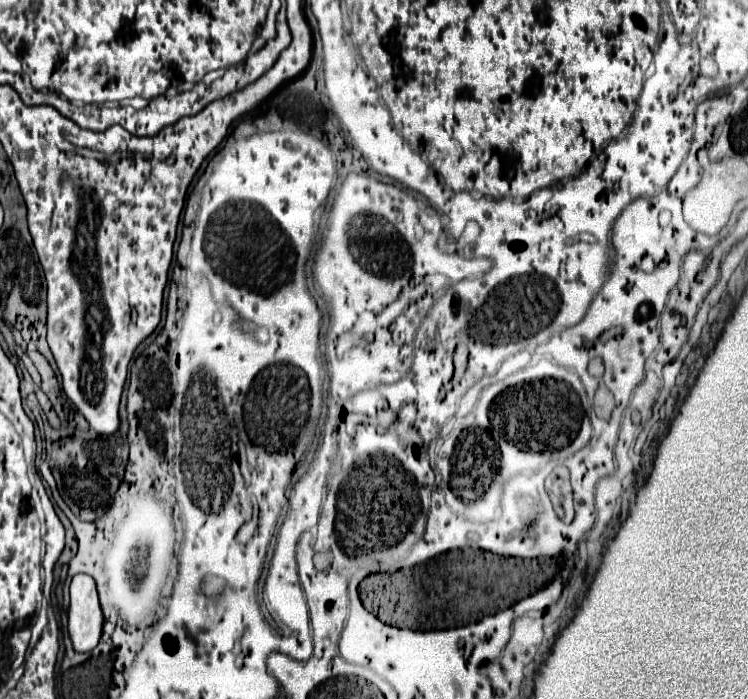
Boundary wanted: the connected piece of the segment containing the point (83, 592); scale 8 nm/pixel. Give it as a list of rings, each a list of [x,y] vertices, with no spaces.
[[[76,574],[70,582],[68,632],[76,652],[96,648],[104,628],[104,614],[96,590],[96,582],[88,574]]]

